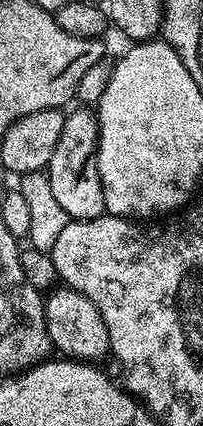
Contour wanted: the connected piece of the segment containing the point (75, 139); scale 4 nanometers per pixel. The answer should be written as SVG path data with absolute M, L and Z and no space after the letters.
M78 108L82 110L69 111L64 120L64 132L60 132L60 141L56 144L56 152L52 152L52 160L48 167L50 183L52 184L52 193L56 195L56 200L60 203L60 208L72 220L92 220L99 218L106 213L104 204L104 188L100 184L100 172L98 171L98 120L89 109Z

